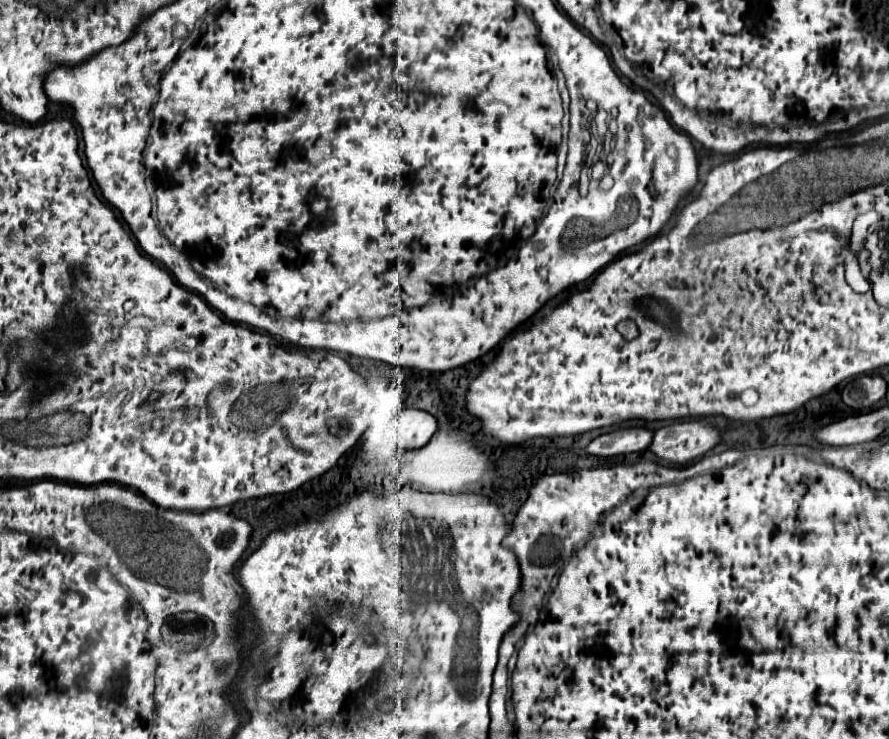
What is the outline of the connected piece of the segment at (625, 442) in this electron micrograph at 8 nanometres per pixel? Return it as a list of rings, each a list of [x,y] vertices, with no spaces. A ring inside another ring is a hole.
[[[643,427],[617,429],[593,439],[585,447],[585,451],[595,457],[613,457],[613,455],[623,455],[623,453],[643,451],[651,443],[651,437],[653,437],[653,431],[643,429]]]

